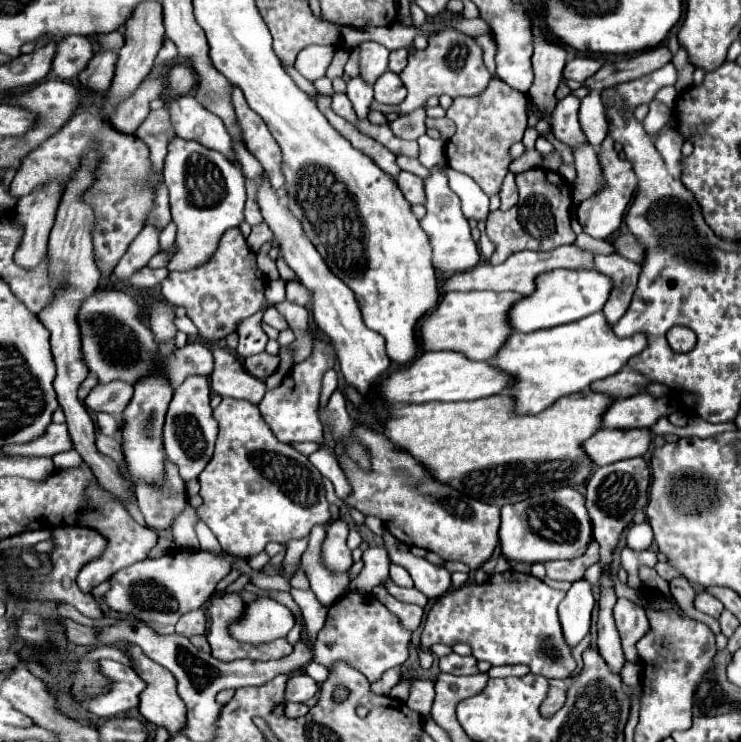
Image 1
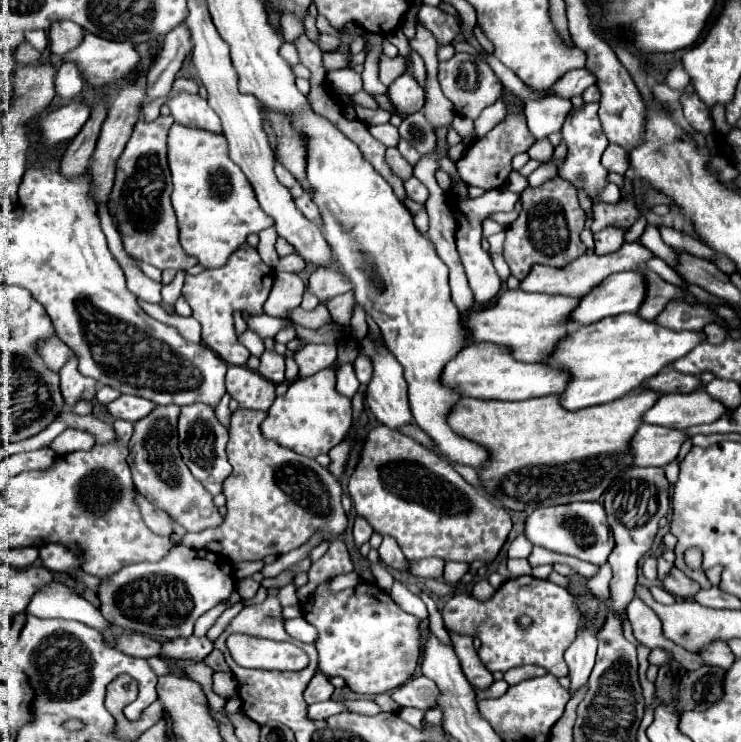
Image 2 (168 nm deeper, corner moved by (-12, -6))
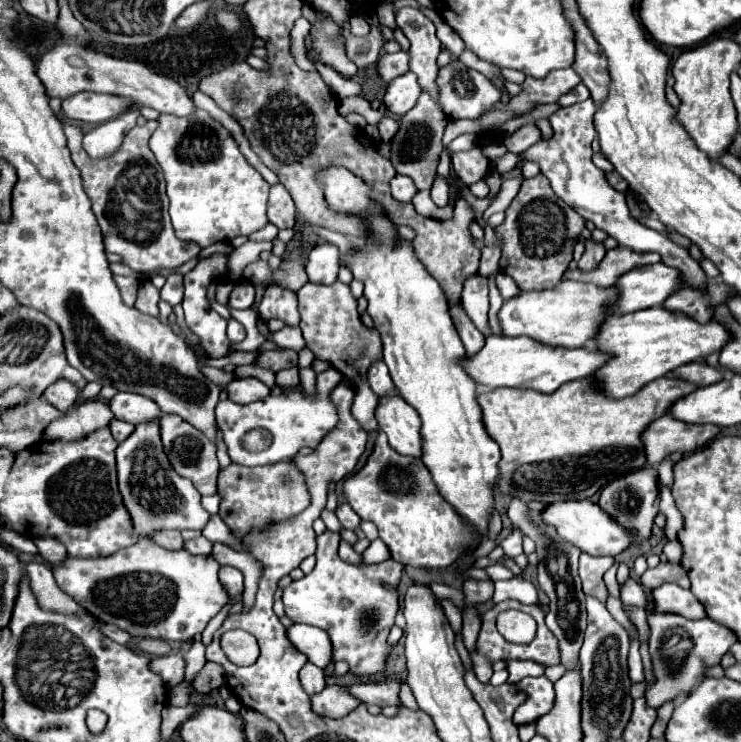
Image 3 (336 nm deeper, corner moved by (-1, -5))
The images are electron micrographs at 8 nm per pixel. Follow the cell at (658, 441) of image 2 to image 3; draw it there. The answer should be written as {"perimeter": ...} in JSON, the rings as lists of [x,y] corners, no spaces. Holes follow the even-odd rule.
{"perimeter":[[[663,415],[641,433],[641,443],[645,445],[647,465],[659,465],[665,457],[675,451],[693,453],[709,443],[719,433],[717,425],[689,425]]]}

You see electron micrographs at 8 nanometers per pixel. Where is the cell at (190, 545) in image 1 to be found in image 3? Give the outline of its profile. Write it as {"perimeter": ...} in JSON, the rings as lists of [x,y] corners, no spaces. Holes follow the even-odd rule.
{"perimeter":[[[147,421],[135,425],[135,431],[119,443],[117,451],[117,473],[119,473],[119,489],[123,501],[131,513],[135,531],[141,535],[149,535],[157,529],[197,529],[201,531],[207,521],[209,513],[201,505],[201,495],[189,479],[179,477],[169,463],[163,443],[161,443],[161,429],[157,421]]]}

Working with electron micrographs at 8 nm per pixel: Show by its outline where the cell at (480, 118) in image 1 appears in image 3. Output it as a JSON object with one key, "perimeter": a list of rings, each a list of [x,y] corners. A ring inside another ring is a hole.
{"perimeter":[[[475,145],[469,151],[459,151],[459,153],[451,155],[453,171],[457,173],[457,177],[463,185],[471,185],[471,183],[477,183],[477,181],[485,179],[485,175],[491,169],[489,157],[485,157],[481,147],[483,145]]]}

